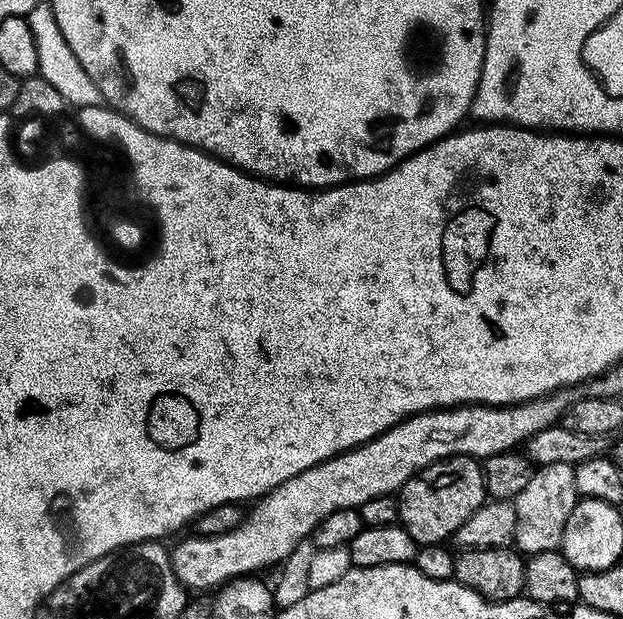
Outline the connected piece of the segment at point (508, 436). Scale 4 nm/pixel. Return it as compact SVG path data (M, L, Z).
M561 391L521 405L457 405L455 409L431 409L428 413L407 417L373 441L326 459L302 471L302 475L294 475L294 479L286 479L286 483L259 498L234 531L213 537L191 535L176 546L173 544L170 549L172 574L185 590L208 591L204 589L215 590L235 578L259 574L259 569L270 565L279 566L298 543L311 538L314 527L318 527L326 515L343 509L359 509L370 503L370 499L393 496L414 474L435 461L447 457L483 459L513 452L538 431L563 418L570 404L568 396Z

